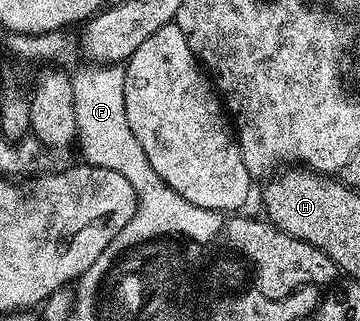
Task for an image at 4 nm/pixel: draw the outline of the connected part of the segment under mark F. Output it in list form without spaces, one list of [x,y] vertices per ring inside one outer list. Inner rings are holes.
[[[118,65],[85,66],[78,72],[73,72],[71,81],[76,103],[77,144],[82,145],[82,151],[86,154],[85,162],[89,166],[112,169],[116,173],[120,173],[120,177],[125,177],[128,185],[132,185],[138,195],[138,208],[132,221],[128,221],[128,225],[124,225],[124,229],[120,229],[120,233],[116,233],[116,237],[112,237],[108,249],[104,249],[104,253],[100,253],[102,259],[106,259],[106,263],[114,267],[131,247],[168,235],[171,232],[190,232],[190,235],[197,236],[197,240],[208,239],[214,235],[214,231],[222,233],[224,229],[223,212],[204,209],[200,205],[192,205],[187,199],[180,197],[180,193],[176,193],[176,189],[172,189],[162,182],[156,169],[152,169],[148,157],[144,157],[144,149],[140,149],[140,141],[136,141],[136,133],[132,133],[132,129],[128,126],[128,113],[124,113],[125,70]]]

